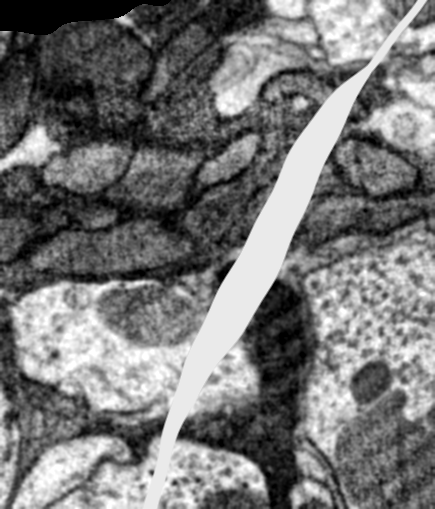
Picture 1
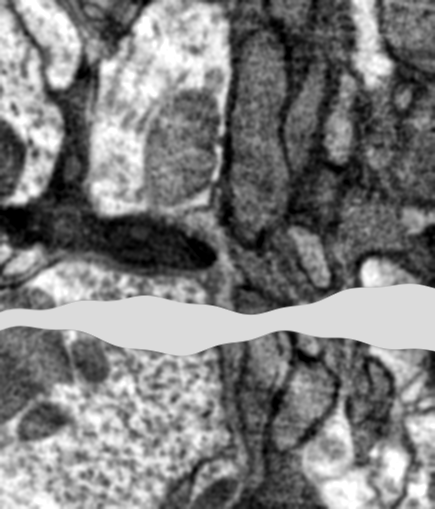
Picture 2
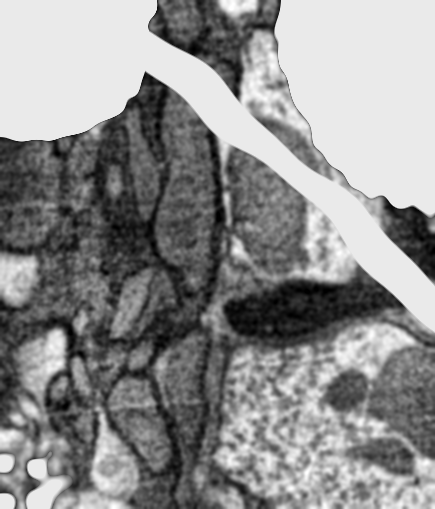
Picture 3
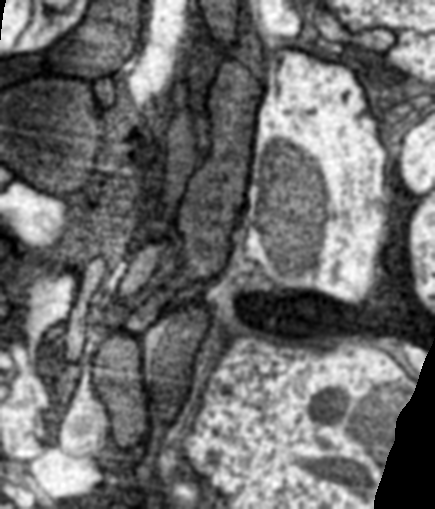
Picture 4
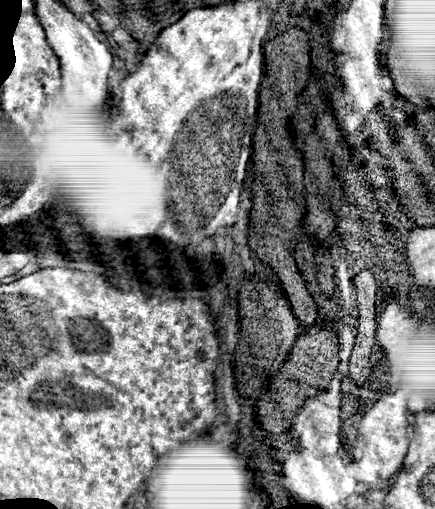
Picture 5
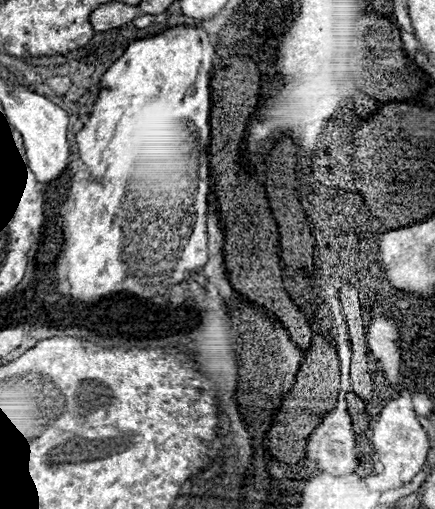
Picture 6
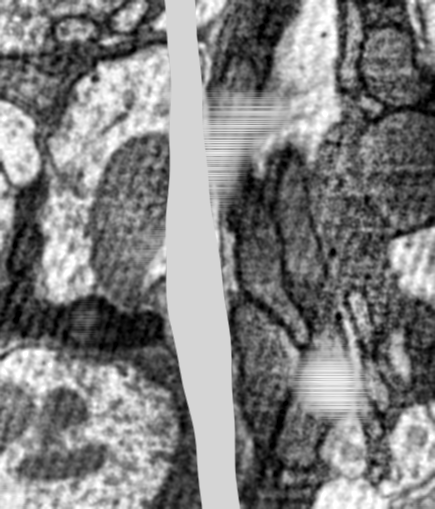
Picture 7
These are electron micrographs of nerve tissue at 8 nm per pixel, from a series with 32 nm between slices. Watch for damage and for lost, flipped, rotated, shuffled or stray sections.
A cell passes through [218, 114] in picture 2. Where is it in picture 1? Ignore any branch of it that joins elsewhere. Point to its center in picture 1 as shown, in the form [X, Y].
[120, 343]

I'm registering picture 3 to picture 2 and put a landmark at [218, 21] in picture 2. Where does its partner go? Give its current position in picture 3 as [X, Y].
[253, 52]

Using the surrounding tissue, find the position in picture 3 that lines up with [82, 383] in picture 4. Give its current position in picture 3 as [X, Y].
[102, 425]

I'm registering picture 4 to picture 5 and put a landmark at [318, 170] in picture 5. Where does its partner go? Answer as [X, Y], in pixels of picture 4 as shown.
[173, 181]

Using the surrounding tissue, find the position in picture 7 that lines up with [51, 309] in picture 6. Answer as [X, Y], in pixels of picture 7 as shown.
[25, 313]

